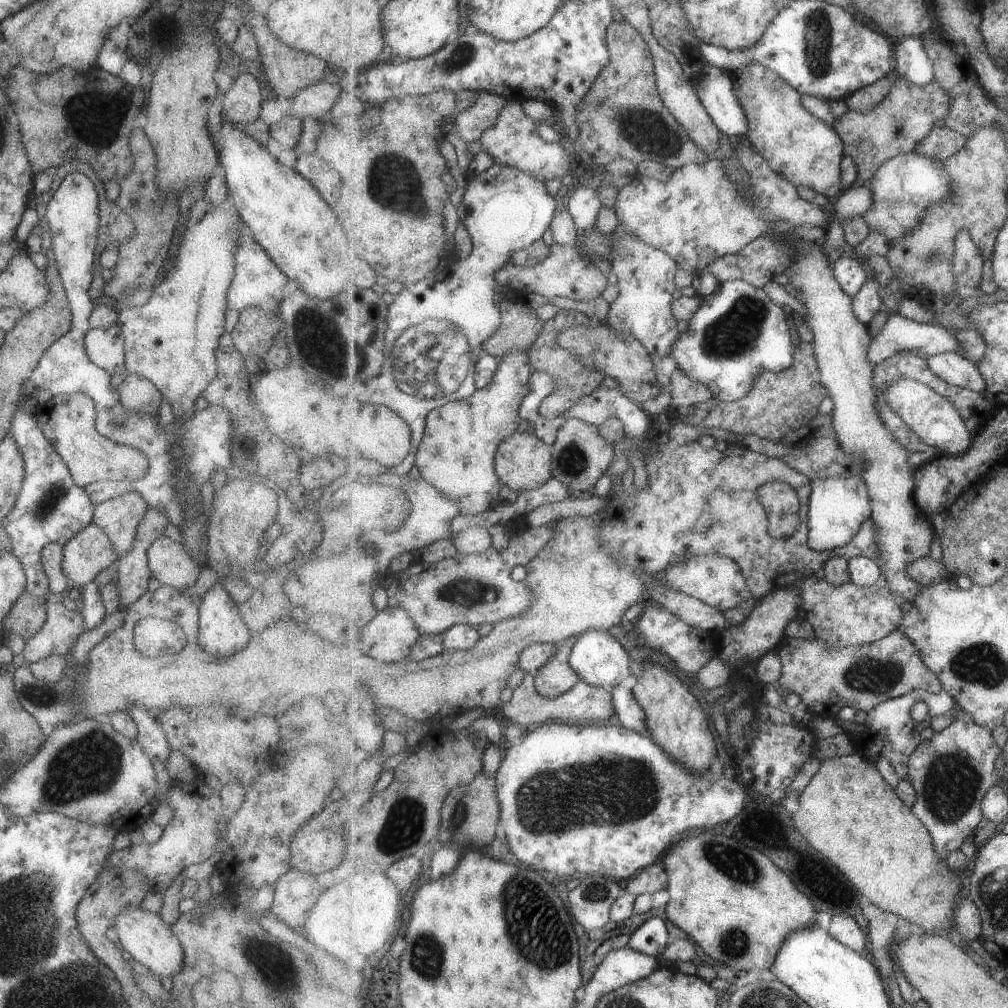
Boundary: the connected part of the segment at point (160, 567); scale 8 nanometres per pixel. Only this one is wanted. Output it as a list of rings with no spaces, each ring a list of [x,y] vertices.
[[[165,535],[159,536],[151,543],[146,557],[150,576],[156,578],[161,585],[177,590],[193,586],[200,572],[199,566],[187,554],[183,545],[173,542],[171,538],[165,538]]]

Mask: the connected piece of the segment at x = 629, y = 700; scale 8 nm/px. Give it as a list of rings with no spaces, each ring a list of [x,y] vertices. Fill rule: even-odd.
[[[621,683],[611,693],[614,696],[616,714],[622,726],[650,737],[651,732],[647,730],[646,711],[639,704],[631,683]]]

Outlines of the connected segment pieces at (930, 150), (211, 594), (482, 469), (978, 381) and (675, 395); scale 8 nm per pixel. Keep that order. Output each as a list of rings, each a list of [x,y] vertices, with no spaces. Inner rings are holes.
[[[947,126],[935,127],[931,134],[920,142],[916,150],[940,161],[946,161],[950,156],[963,150],[967,142],[969,142],[968,137]]]
[[[219,582],[212,584],[200,599],[197,644],[203,652],[207,652],[214,659],[227,658],[247,646],[250,632],[239,614],[238,605],[225,591],[223,584]]]
[[[511,352],[502,362],[502,367],[495,373],[489,385],[467,398],[444,404],[428,413],[426,417],[426,432],[416,456],[416,467],[421,478],[428,480],[437,490],[441,490],[447,498],[455,500],[461,507],[463,515],[476,515],[493,509],[498,504],[500,486],[504,483],[496,470],[496,454],[499,445],[511,438],[519,428],[520,406],[529,393],[529,377],[534,371],[528,352]]]
[[[945,352],[928,357],[931,370],[939,378],[953,386],[960,386],[975,390],[975,392],[987,391],[987,380],[982,372],[979,372],[976,364],[963,358],[955,352]]]
[[[676,368],[669,384],[671,404],[679,416],[687,416],[695,404],[709,402],[714,397],[713,391],[703,382],[691,380],[683,370]]]

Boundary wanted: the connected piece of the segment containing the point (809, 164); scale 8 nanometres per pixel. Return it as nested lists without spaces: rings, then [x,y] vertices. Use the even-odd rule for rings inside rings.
[[[751,62],[749,66],[743,66],[733,72],[727,71],[727,74],[734,79],[735,92],[741,99],[749,121],[749,130],[744,141],[754,146],[759,154],[770,162],[775,172],[780,172],[796,187],[806,186],[824,195],[830,202],[835,200],[844,190],[842,164],[845,156],[845,144],[835,127],[815,114],[811,114],[811,111],[803,106],[803,95],[795,90],[795,87],[791,86],[781,74],[763,66],[762,63]]]

